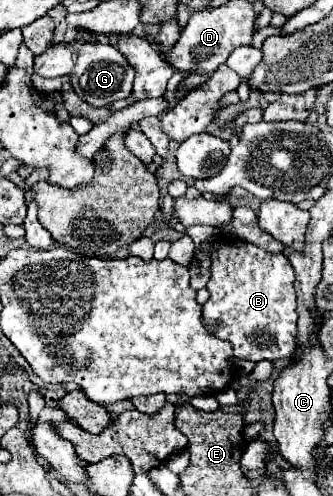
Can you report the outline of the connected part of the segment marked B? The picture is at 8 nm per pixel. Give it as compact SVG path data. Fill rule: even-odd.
M241 240L221 242L221 248L211 254L211 280L207 282L207 290L211 296L203 304L203 322L215 336L233 344L235 358L259 362L293 356L297 350L297 300L293 280L295 272L285 254L271 254ZM215 320L219 322L217 328L211 326Z

